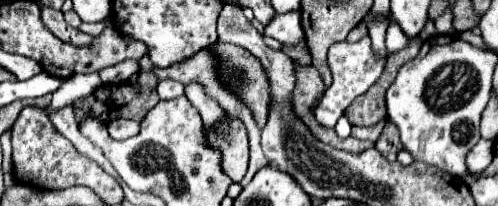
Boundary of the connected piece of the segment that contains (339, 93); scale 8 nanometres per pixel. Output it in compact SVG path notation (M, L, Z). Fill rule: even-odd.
M362 37L360 41L356 43L348 43L348 41L340 41L340 43L334 43L328 51L328 67L332 71L332 85L326 89L324 97L320 99L318 107L316 107L316 121L324 127L334 127L336 121L344 115L346 107L358 97L362 95L364 91L368 91L374 81L380 77L382 69L384 69L384 61L382 59L376 59L370 51L370 37Z

